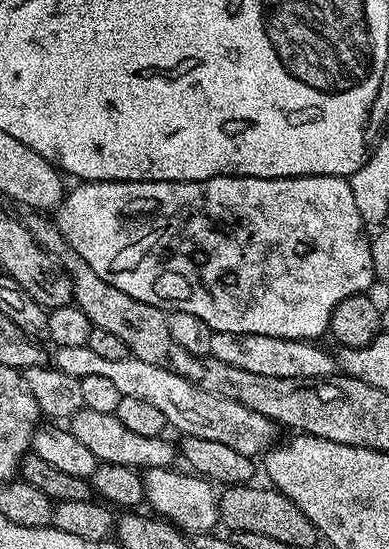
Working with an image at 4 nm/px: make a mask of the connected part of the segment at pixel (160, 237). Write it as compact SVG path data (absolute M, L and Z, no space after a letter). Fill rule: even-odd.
M212 177L206 181L87 181L74 184L74 186L74 189L72 186L61 198L61 204L55 210L55 224L57 230L63 235L63 239L67 239L69 246L79 255L79 259L83 259L83 263L87 263L87 267L91 267L91 271L95 271L95 275L99 275L99 279L111 283L111 287L119 287L119 291L123 291L123 295L131 295L131 299L151 303L151 307L159 307L170 313L195 315L195 319L207 323L207 327L211 327L215 333L250 333L251 335L271 335L291 341L316 342L321 339L317 337L326 336L329 333L329 320L335 307L351 295L369 291L373 285L373 249L369 246L368 239L365 238L367 224L360 217L358 208L355 207L349 181L344 177Z

